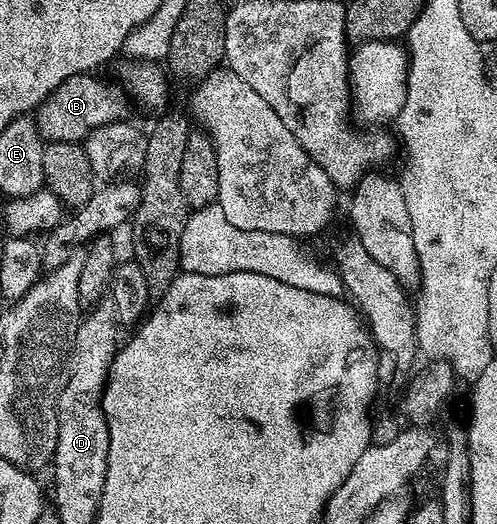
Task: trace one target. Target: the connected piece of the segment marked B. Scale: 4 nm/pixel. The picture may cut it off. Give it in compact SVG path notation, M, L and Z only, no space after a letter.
M96 73L76 74L59 88L48 94L35 111L37 131L46 142L79 142L84 143L88 134L100 125L111 125L113 122L124 122L130 117L131 99L124 86L97 78Z

